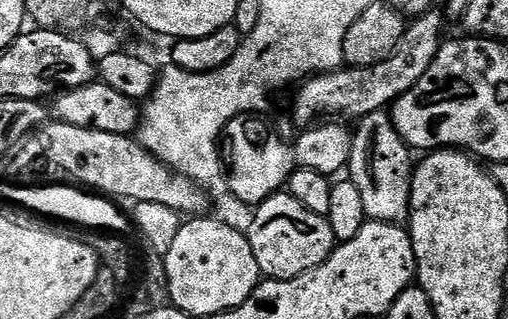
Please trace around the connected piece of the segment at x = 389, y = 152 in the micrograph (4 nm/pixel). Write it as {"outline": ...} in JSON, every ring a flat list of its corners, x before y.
{"outline":[[383,110,372,112,358,121,358,128,354,129,352,152,347,165,349,178,356,185,362,195,366,219,382,220,388,224,406,221,409,216,410,182,412,180,413,161,412,151,402,140,402,136,395,130,392,117]]}

